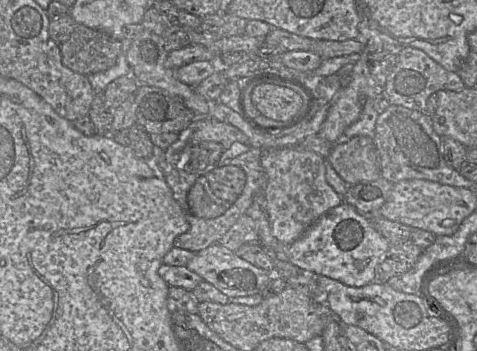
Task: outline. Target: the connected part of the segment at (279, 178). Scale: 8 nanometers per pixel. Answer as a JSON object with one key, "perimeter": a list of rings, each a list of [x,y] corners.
{"perimeter":[[[299,147],[265,150],[261,156],[268,182],[264,190],[273,236],[287,247],[300,237],[326,212],[342,204],[341,196],[328,184],[325,159]]]}

